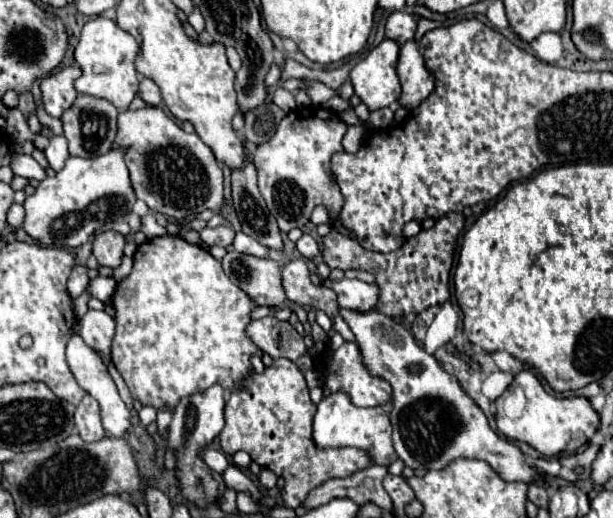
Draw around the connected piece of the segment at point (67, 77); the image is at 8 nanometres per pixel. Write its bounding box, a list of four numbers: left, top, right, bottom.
[41,65,81,117]

